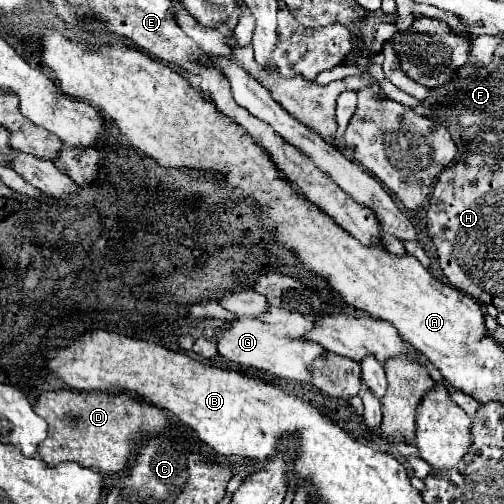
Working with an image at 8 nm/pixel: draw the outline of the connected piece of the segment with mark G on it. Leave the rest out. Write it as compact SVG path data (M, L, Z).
M269 307L267 315L239 317L237 321L229 321L229 329L219 337L219 353L237 365L269 371L281 379L311 385L313 361L327 353L327 349L323 349L319 343L305 339L307 331L311 331L311 325L315 323L301 313Z

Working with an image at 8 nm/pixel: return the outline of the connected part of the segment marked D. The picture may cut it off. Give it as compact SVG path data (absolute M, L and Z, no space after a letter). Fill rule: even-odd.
M51 391L41 393L33 409L49 423L49 435L39 445L39 457L47 465L77 461L83 467L103 473L127 469L135 451L135 439L155 435L155 431L165 431L167 427L167 415L161 409L135 401L125 393Z

